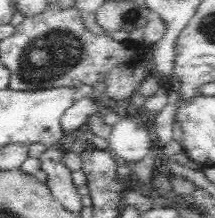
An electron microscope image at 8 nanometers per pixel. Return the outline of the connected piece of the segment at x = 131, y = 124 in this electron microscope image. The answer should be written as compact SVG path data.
M120 118L107 139L109 150L127 163L137 163L147 156L152 144L152 129L137 118Z

